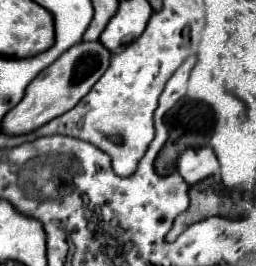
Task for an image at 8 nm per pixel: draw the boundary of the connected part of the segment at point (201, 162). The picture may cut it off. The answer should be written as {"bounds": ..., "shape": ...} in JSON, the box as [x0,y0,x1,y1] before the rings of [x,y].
{"bounds":[177,146,219,186],"shape":[[[209,146],[189,148],[179,156],[177,170],[183,176],[183,180],[193,186],[193,184],[205,180],[207,176],[215,174],[219,170],[219,162]]]}

